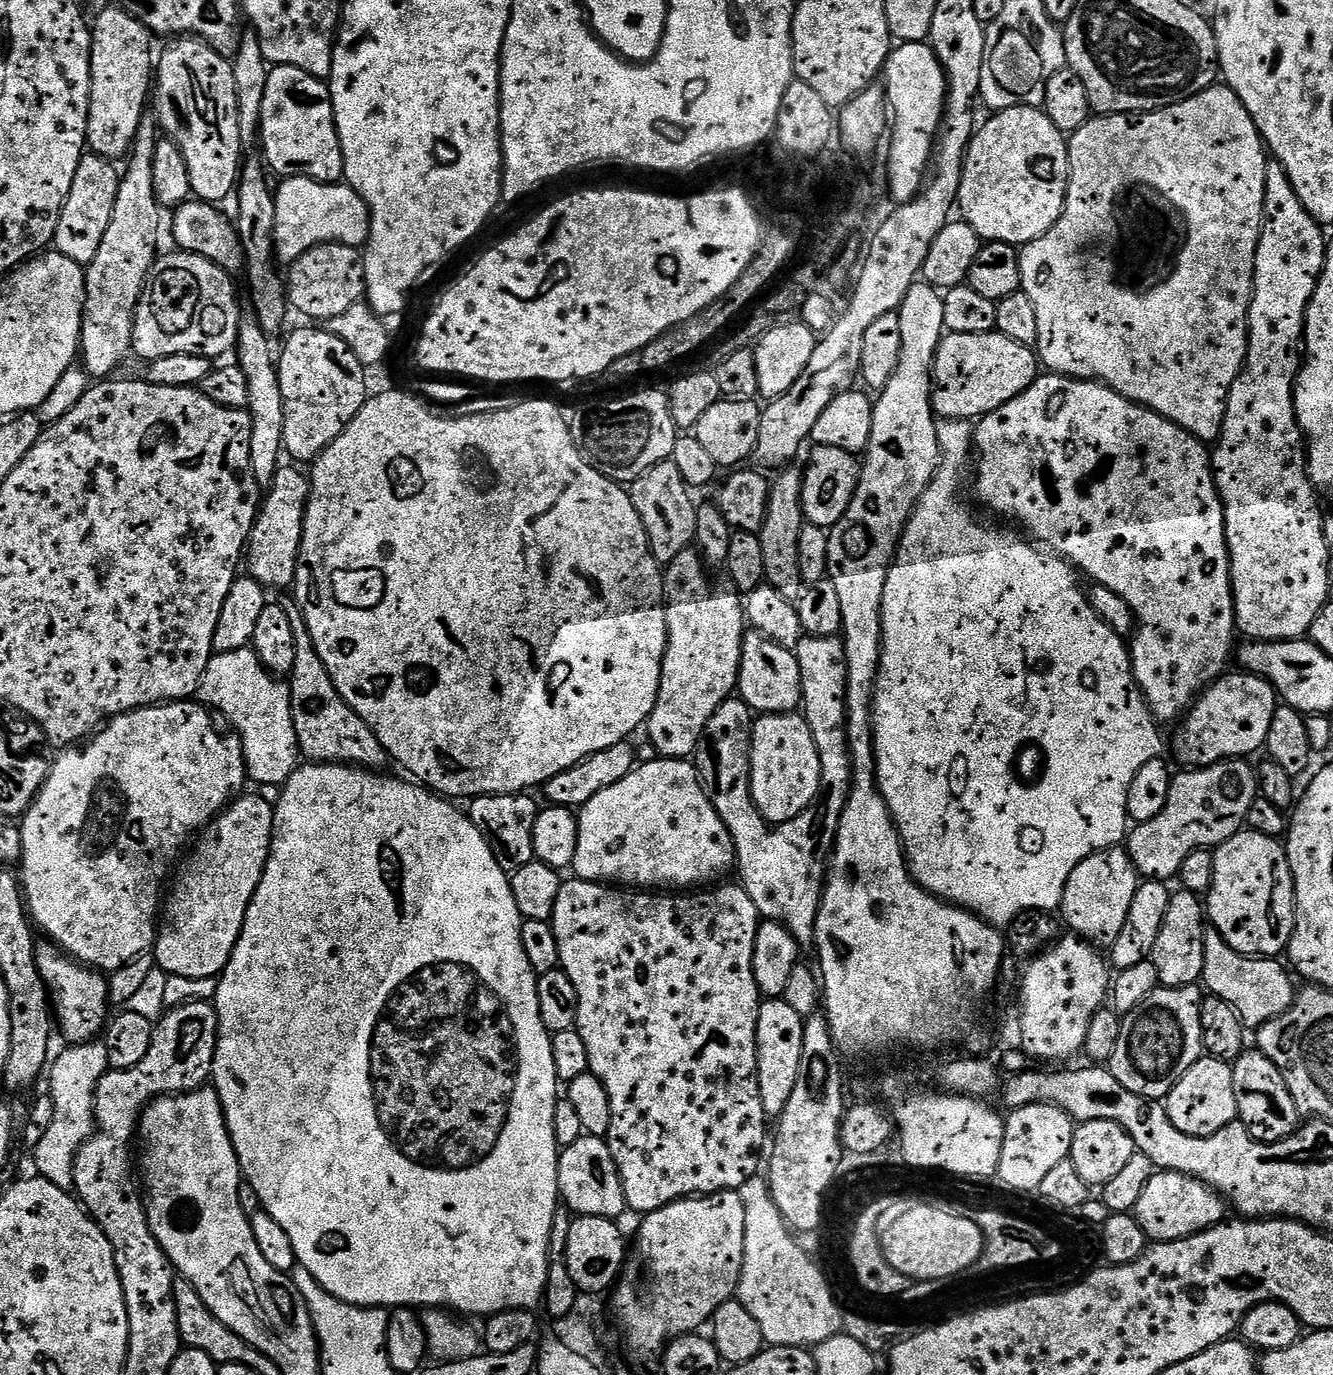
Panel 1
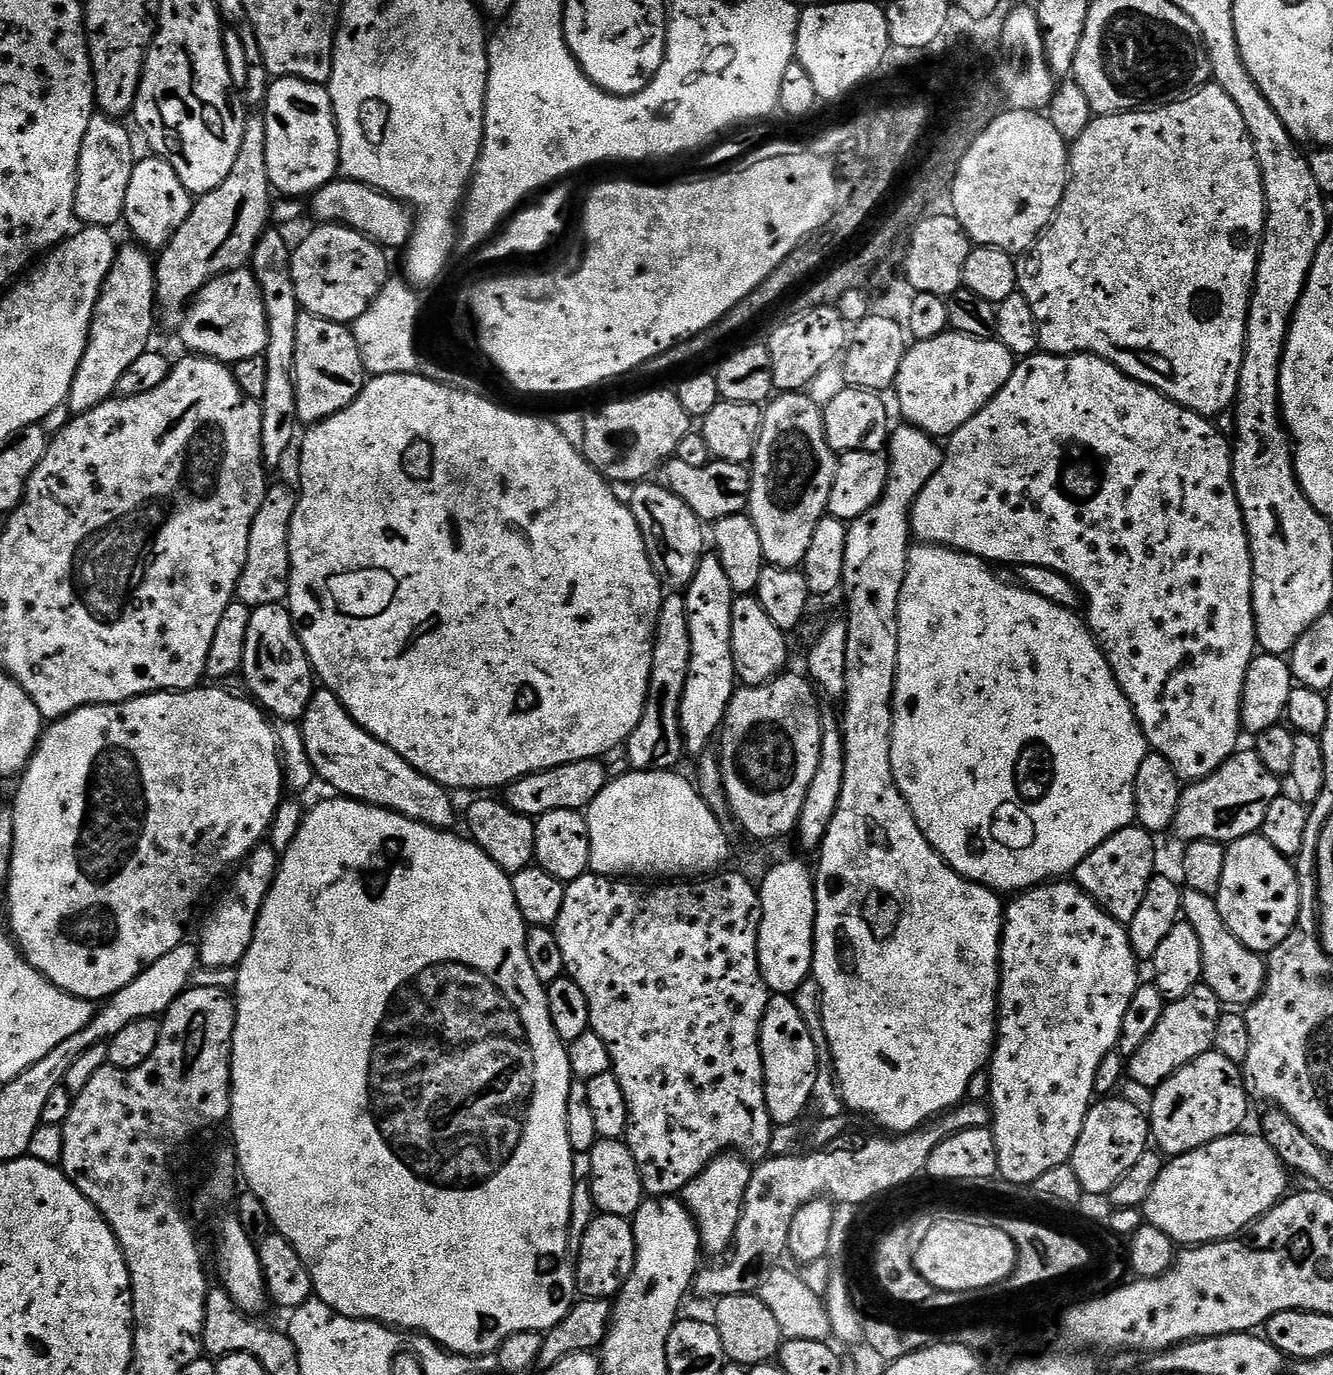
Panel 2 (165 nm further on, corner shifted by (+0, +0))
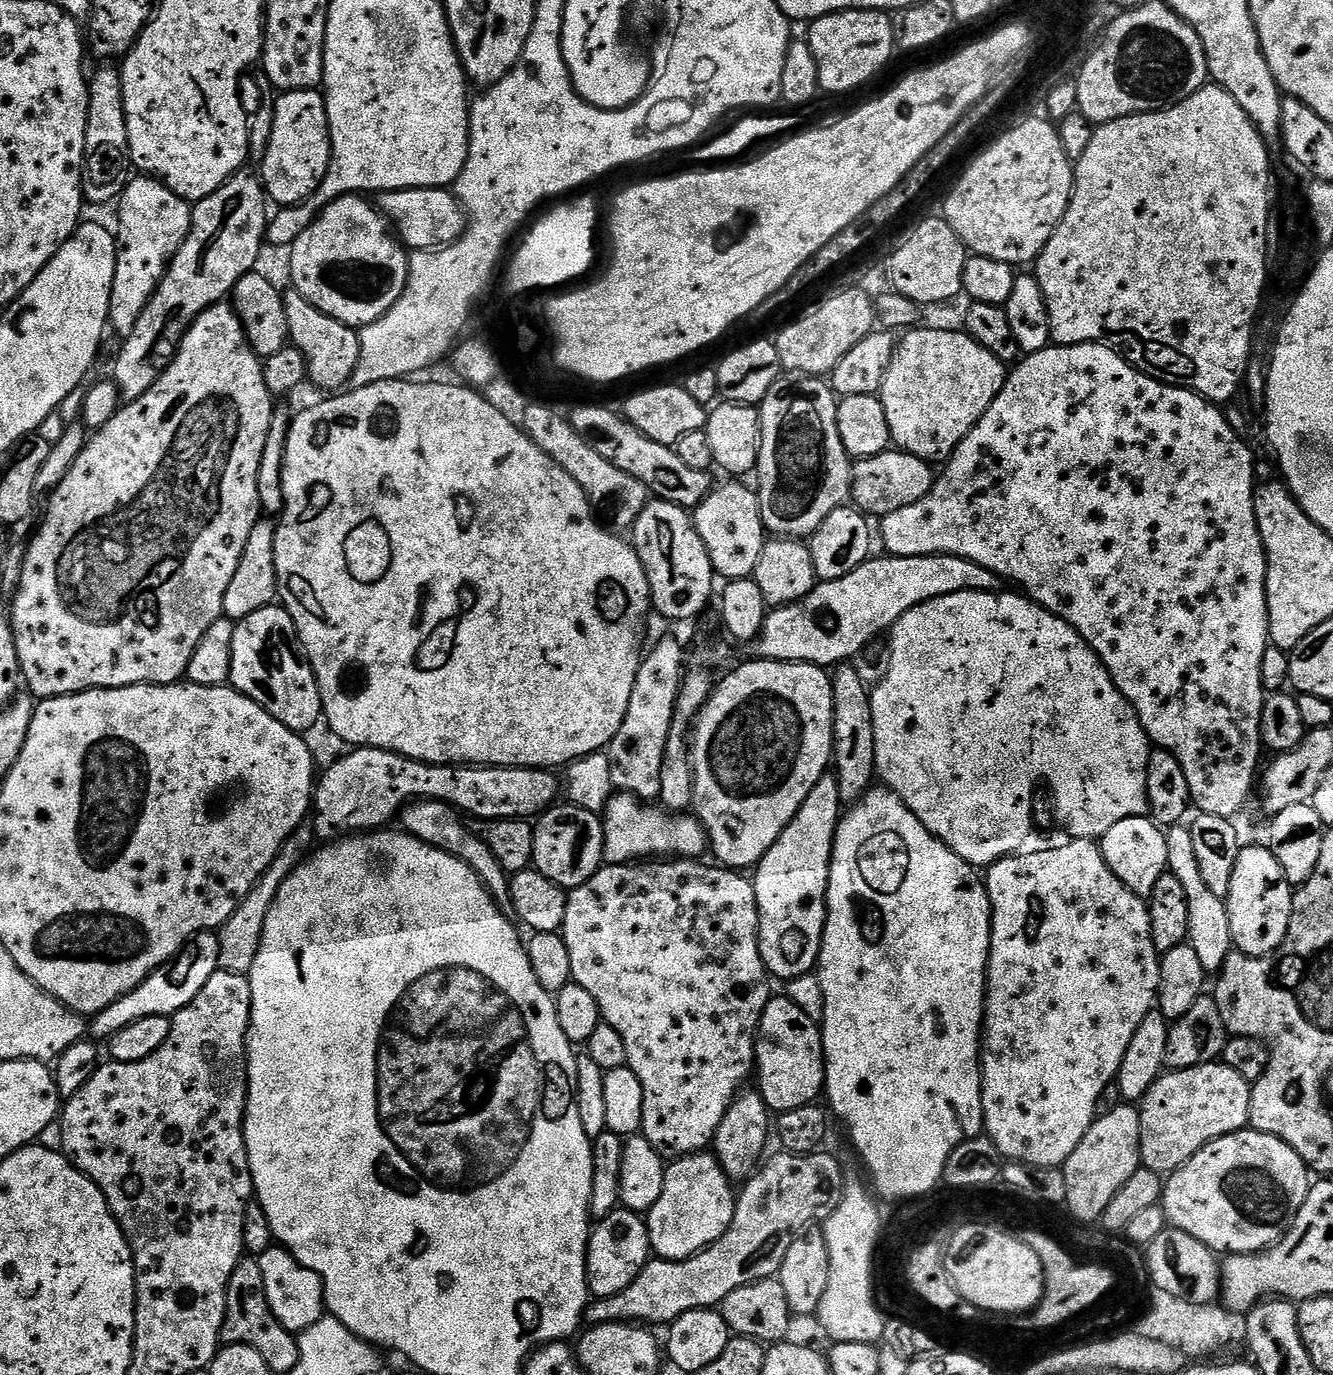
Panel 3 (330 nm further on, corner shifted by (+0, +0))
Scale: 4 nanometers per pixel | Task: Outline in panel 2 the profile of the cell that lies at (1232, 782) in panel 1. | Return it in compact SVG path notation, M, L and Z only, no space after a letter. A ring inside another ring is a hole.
M1254 750L1244 751L1237 751L1225 764L1218 766L1214 774L1191 781L1181 791L1178 814L1172 823L1178 839L1183 842L1216 840L1227 846L1238 838L1255 836L1263 829L1270 802L1282 794L1282 780L1262 766L1262 758L1258 758Z

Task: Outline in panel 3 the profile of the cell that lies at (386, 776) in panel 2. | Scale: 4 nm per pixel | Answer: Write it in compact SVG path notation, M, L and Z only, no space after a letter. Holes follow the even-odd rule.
M417 800L409 803L398 817L399 823L404 823L401 824L403 831L407 832L409 836L417 836L422 842L458 858L458 862L466 862L466 866L470 866L470 870L474 870L474 874L478 874L486 891L496 901L497 908L511 909L512 893L509 873L504 871L498 858L494 858L494 853L486 846L486 842L479 840L475 831L469 825L467 828L460 819L462 819L461 813L450 805L442 803L441 800Z

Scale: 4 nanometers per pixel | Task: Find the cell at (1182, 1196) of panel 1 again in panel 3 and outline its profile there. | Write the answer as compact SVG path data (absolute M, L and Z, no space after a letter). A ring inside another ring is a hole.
M1241 1130L1239 1132L1231 1132L1228 1136L1223 1136L1217 1140L1211 1140L1206 1146L1202 1146L1202 1150L1198 1150L1198 1154L1194 1154L1185 1164L1175 1169L1164 1181L1164 1199L1162 1207L1164 1209L1164 1219L1169 1225L1178 1230L1182 1230L1186 1234L1190 1234L1190 1238L1198 1238L1198 1242L1202 1242L1206 1247L1211 1248L1217 1254L1243 1254L1245 1252L1262 1252L1265 1248L1280 1241L1284 1233L1288 1231L1292 1225L1292 1219L1298 1214L1298 1210L1302 1210L1302 1202L1306 1202L1306 1194L1310 1187L1310 1169L1304 1163L1295 1150L1286 1142L1282 1142L1282 1138L1271 1136L1265 1132L1255 1130Z

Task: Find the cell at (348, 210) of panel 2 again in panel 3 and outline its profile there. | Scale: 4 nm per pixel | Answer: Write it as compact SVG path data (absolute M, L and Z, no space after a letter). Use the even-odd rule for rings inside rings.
M404 188L400 192L382 192L378 207L394 225L394 231L409 249L430 252L460 239L466 227L464 205L448 188Z

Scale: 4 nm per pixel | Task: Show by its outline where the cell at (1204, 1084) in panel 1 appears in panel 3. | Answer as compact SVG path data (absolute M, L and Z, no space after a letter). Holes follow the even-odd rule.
M1225 1062L1194 1064L1189 1068L1165 1071L1142 1101L1142 1128L1146 1133L1147 1143L1148 1140L1152 1143L1152 1148L1162 1163L1169 1164L1169 1169L1175 1170L1194 1154L1198 1154L1198 1150L1202 1150L1202 1146L1206 1146L1211 1140L1247 1129L1251 1097L1249 1080L1242 1078L1238 1070Z

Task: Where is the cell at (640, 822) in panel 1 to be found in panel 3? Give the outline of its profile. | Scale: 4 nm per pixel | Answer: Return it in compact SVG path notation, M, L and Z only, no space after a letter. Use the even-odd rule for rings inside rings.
M613 795L602 813L602 819L604 858L609 864L630 864L641 858L655 857L652 856L655 852L676 852L672 854L680 858L700 858L709 847L699 820L688 814L669 814L651 803L637 800L635 796Z

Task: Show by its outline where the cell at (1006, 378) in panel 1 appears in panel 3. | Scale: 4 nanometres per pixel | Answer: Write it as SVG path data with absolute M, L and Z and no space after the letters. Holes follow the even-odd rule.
M913 327L899 337L896 349L892 355L892 361L890 362L890 370L886 370L886 378L882 382L878 395L882 402L882 410L886 410L886 422L890 422L892 444L901 452L909 452L911 456L917 456L929 462L937 462L936 460L944 462L952 455L954 449L959 446L962 438L966 438L966 434L970 434L970 430L974 430L974 426L980 421L982 414L986 414L986 410L990 410L994 398L998 398L998 394L1002 390L1006 379L1006 366L994 354L990 354L990 350L986 350L981 344L974 342L974 338L963 330L947 332L944 328L922 327Z

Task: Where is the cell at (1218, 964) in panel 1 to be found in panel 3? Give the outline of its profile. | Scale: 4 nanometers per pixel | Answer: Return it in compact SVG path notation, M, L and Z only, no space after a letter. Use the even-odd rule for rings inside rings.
M1177 826L1167 829L1166 854L1168 855L1168 871L1178 878L1178 883L1186 889L1186 902L1190 906L1190 926L1188 927L1187 944L1202 961L1205 973L1216 974L1223 968L1226 958L1234 951L1232 931L1230 930L1230 914L1228 905L1206 886L1198 867L1198 858L1194 854L1194 838L1191 827Z

